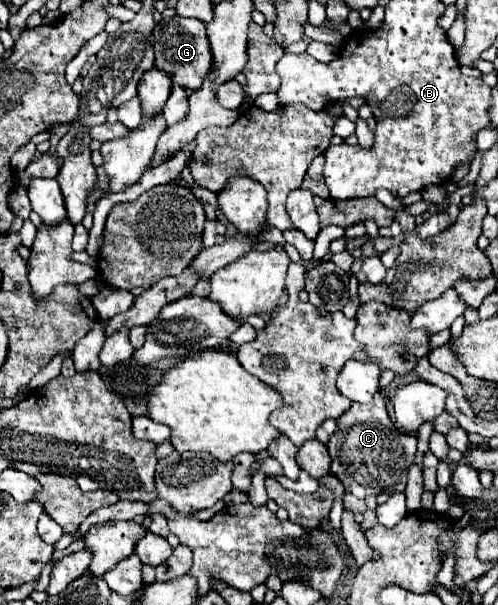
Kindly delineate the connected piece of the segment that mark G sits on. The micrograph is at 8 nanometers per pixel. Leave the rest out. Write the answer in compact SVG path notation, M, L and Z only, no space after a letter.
M173 16L169 20L161 20L155 30L155 68L167 72L171 76L173 84L183 86L185 90L193 92L203 86L203 80L213 72L213 54L207 38L205 24L193 18L181 18Z

